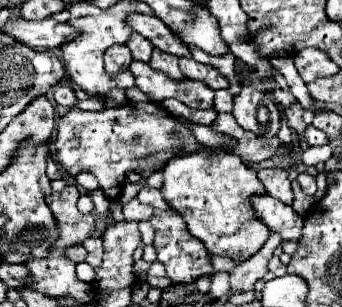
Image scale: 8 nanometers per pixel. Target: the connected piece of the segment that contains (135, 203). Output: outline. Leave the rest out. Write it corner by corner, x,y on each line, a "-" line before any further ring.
133,198
129,204
125,204
123,216
125,216
125,220
133,220
133,222
149,220
153,216
153,208
151,206
145,206
137,198

